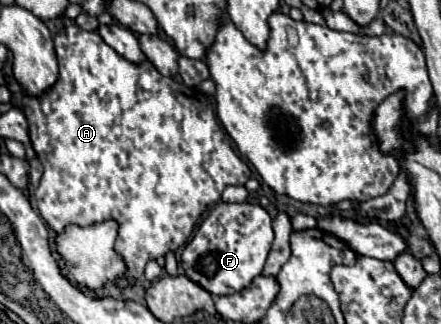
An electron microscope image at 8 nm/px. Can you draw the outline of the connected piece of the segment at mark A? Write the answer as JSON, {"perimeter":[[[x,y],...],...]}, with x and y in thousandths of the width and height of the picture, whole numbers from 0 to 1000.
{"perimeter":[[[156,74],[156,80],[138,86],[125,105],[120,130],[125,130],[125,167],[129,167],[129,191],[134,191],[134,241],[129,241],[129,253],[107,284],[98,284],[93,296],[52,290],[52,346],[57,346],[61,370],[66,370],[66,420],[70,420],[79,469],[84,469],[84,488],[98,506],[98,549],[93,549],[93,568],[84,574],[84,586],[79,586],[79,623],[84,623],[93,673],[125,716],[138,716],[138,704],[147,704],[147,691],[202,698],[211,685],[261,673],[270,685],[270,728],[265,728],[265,747],[261,747],[261,778],[288,809],[288,846],[279,858],[270,858],[261,877],[283,889],[283,883],[293,883],[297,858],[302,864],[320,864],[324,858],[324,827],[329,827],[329,815],[338,802],[374,790],[379,778],[401,772],[406,759],[415,759],[429,741],[429,728],[433,728],[451,667],[465,654],[465,642],[474,642],[501,617],[501,593],[506,593],[506,580],[515,568],[551,574],[565,556],[569,525],[533,475],[533,463],[519,451],[524,432],[510,414],[510,401],[501,395],[501,383],[497,383],[497,370],[488,358],[483,321],[474,315],[474,302],[456,278],[429,272],[415,253],[401,253],[392,241],[365,235],[356,222],[356,210],[338,185],[329,185],[320,198],[293,191],[288,179],[270,173],[252,142],[243,142],[220,99],[193,99],[179,80],[170,80],[170,74]]]}

